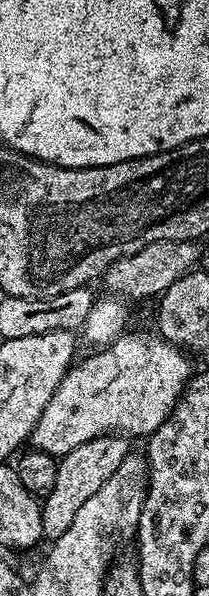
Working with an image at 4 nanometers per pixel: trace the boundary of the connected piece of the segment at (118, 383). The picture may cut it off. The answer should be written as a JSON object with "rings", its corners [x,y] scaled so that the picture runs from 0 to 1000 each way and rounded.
{"rings":[[[593,559],[450,592],[459,596],[435,596],[421,602],[383,601],[330,617],[292,646],[273,646],[254,666],[234,666],[234,680],[215,680],[215,693],[196,693],[139,738],[163,755],[297,767],[368,753],[368,747],[407,747],[407,740],[488,737],[536,727],[584,727],[608,733],[727,730],[818,698],[818,688],[847,680],[923,628],[900,591],[871,582],[837,582],[799,569],[766,569],[742,559]]]}

